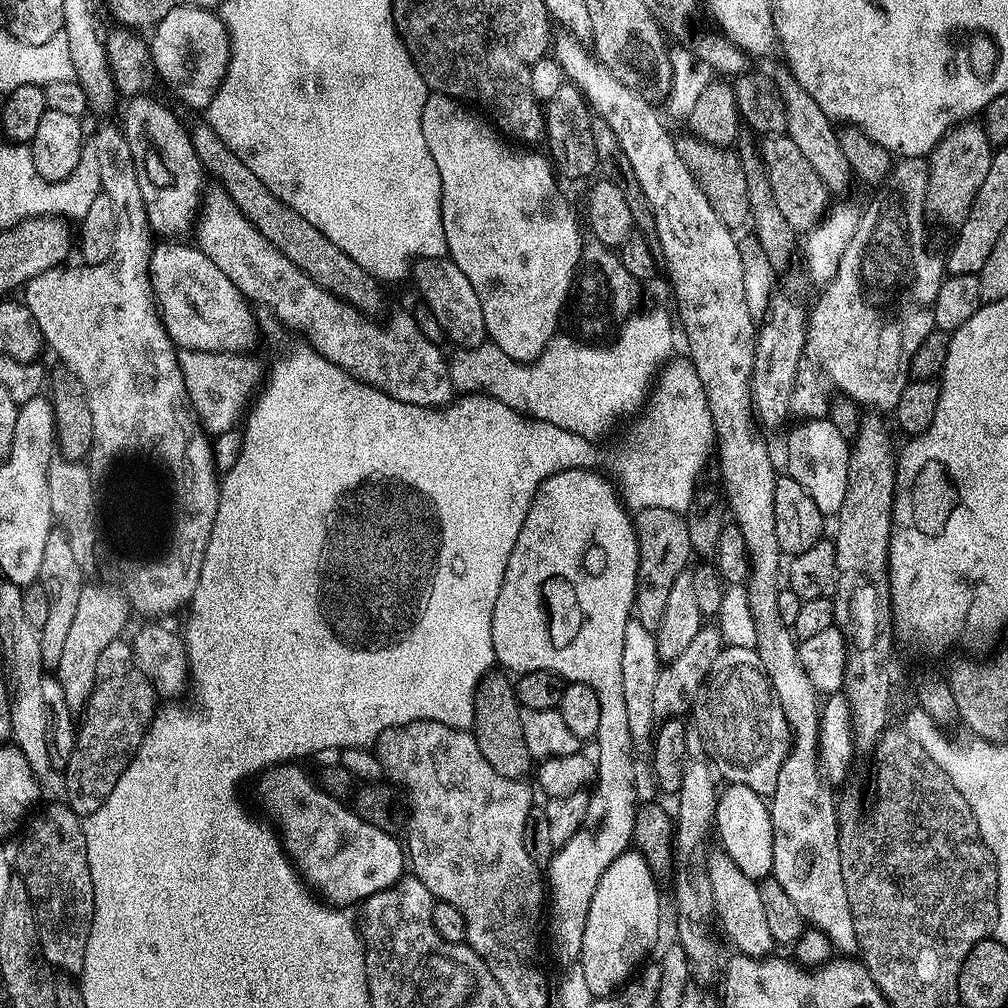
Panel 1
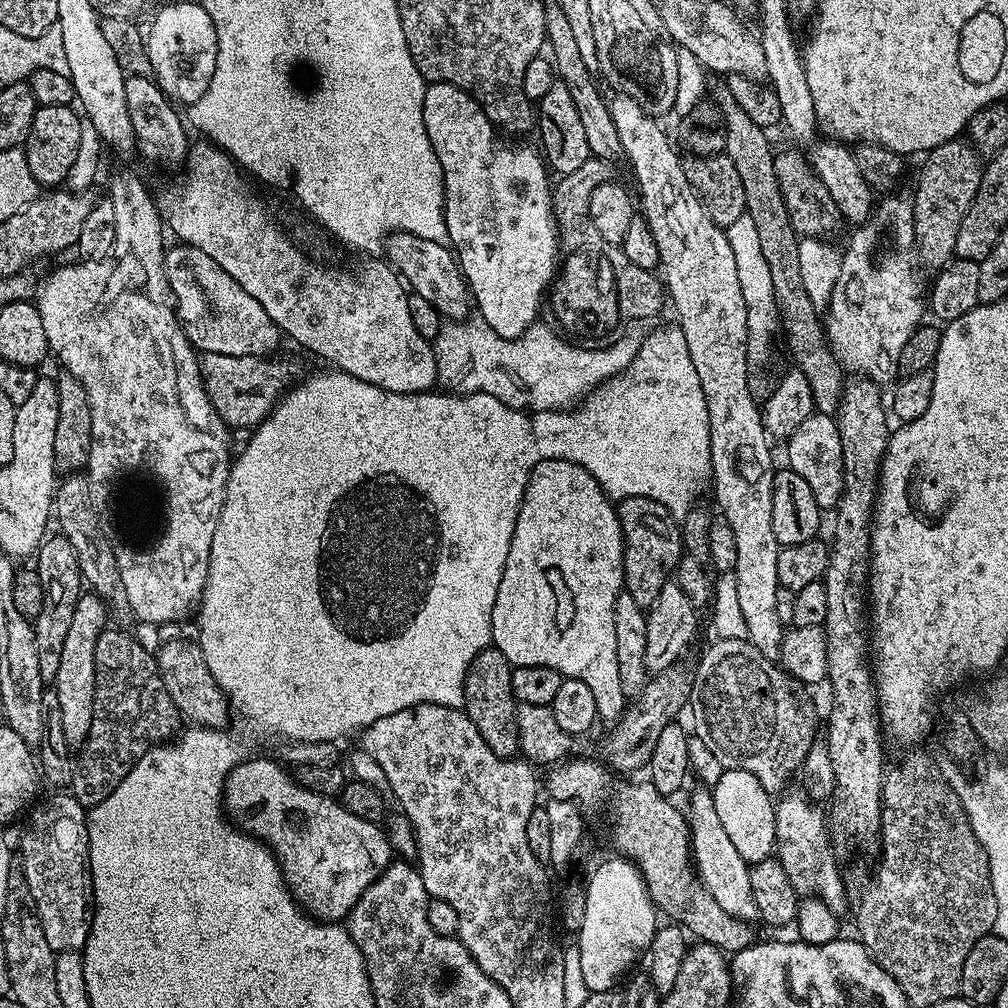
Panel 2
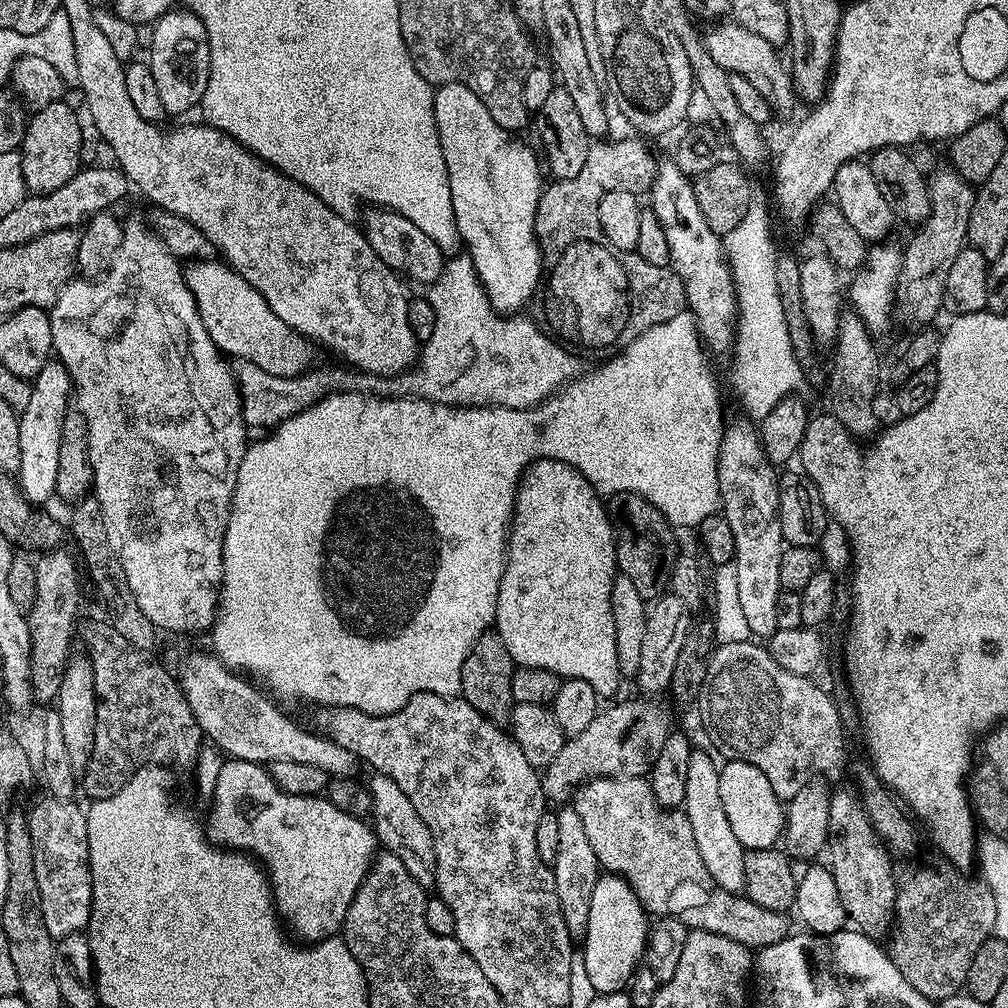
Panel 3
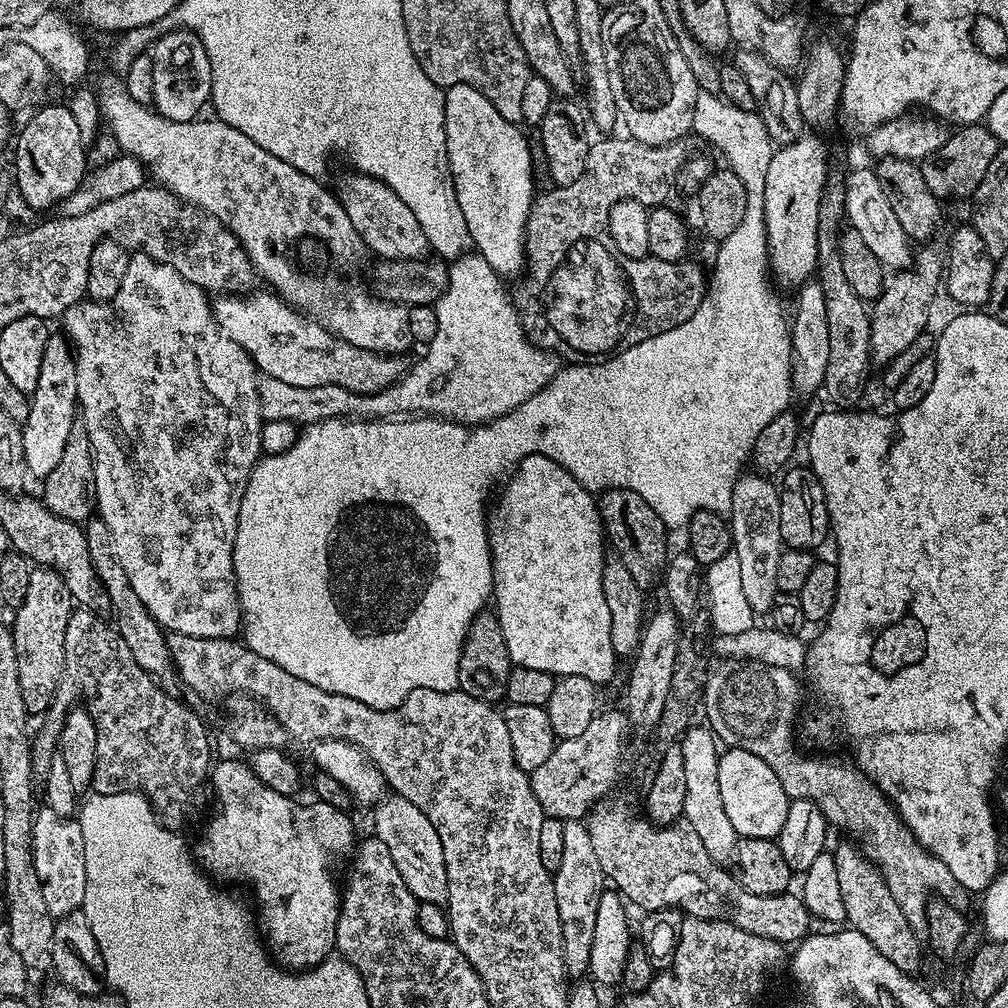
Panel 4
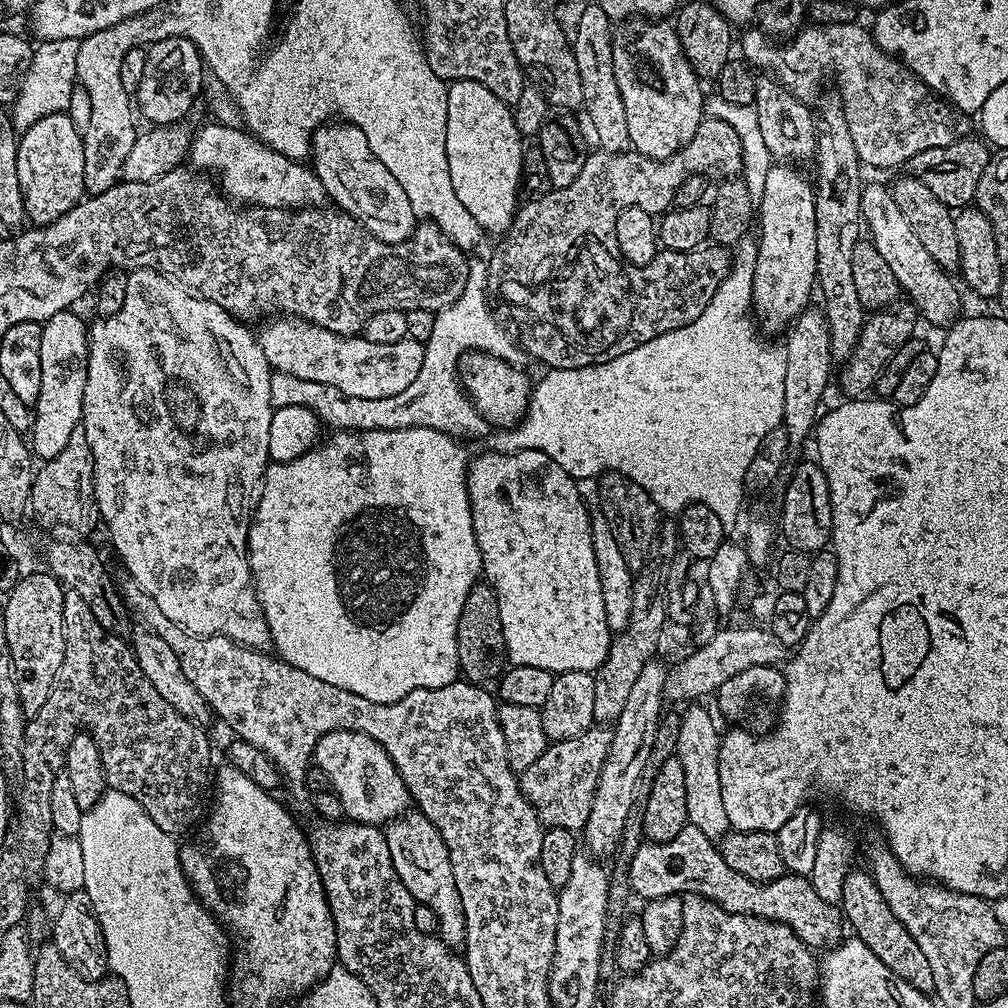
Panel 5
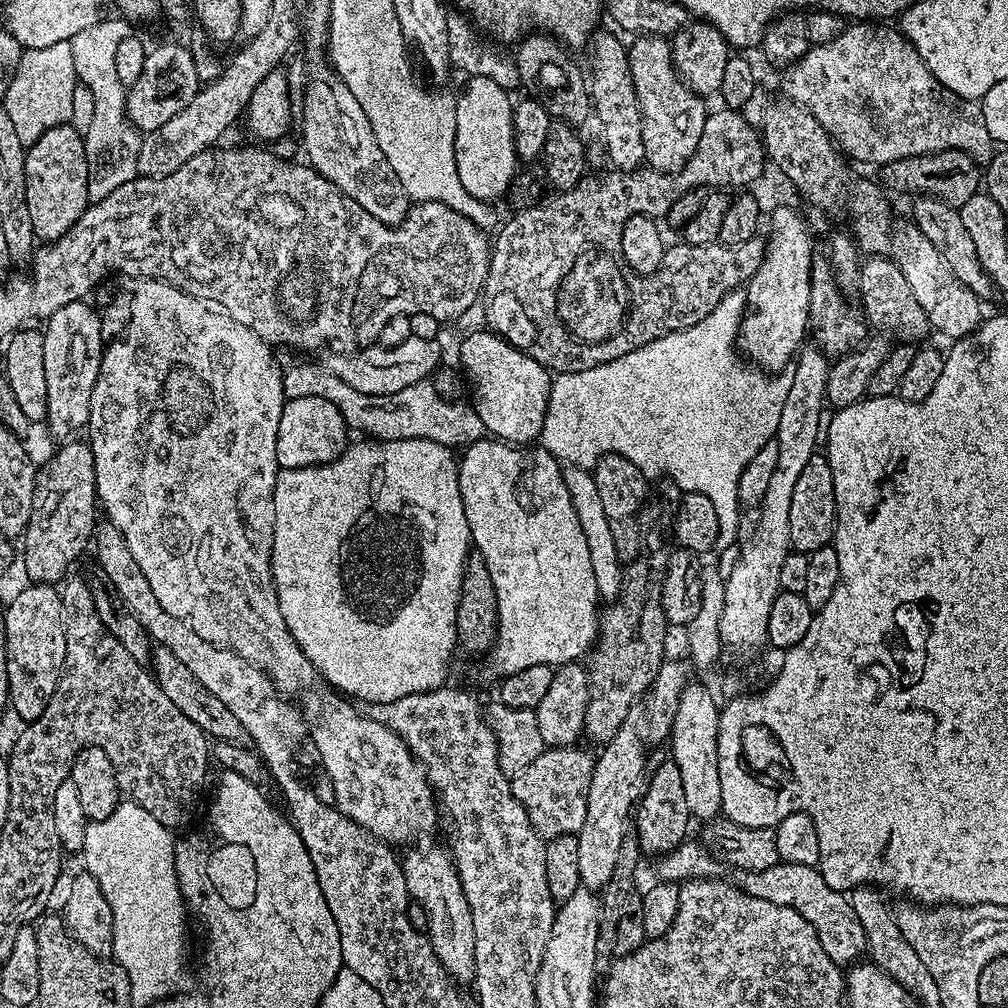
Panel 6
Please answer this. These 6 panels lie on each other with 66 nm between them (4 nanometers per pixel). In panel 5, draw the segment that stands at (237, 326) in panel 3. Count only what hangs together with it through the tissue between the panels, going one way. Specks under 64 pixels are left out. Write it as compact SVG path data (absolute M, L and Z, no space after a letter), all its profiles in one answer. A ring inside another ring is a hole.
M272 318L258 339L268 365L278 372L334 386L350 398L383 398L402 394L424 370L424 344L407 338L383 344L370 342L364 334L339 336L336 332L299 318ZM284 319L284 320L280 320Z

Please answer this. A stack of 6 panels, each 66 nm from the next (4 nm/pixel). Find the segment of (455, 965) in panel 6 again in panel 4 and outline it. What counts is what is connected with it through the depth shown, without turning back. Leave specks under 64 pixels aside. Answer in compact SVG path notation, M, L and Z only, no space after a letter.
M395 794L385 795L373 812L376 812L372 816L374 834L386 842L386 850L390 850L390 858L394 858L394 866L398 866L398 874L402 874L410 894L414 894L417 902L447 905L446 858L442 855L442 838L438 838L430 818L414 802L406 802L406 798Z

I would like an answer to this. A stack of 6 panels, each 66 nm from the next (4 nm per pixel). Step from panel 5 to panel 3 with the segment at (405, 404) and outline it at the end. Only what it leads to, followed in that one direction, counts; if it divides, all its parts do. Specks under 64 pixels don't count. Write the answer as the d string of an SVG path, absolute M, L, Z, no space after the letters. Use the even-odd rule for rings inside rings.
M452 254L445 259L444 270L427 289L426 299L434 306L434 334L423 341L420 365L409 376L401 375L395 381L400 391L397 393L455 408L535 408L577 375L577 357L557 344L535 319L524 314L505 318L497 313L480 285L474 262L466 254ZM245 360L239 361L235 365L234 375L236 377L236 387L240 390L240 406L244 413L244 423L248 428L262 427L271 430L276 425L281 424L283 420L289 420L294 414L306 410L311 404L317 404L325 396L330 396L334 392L363 392L365 394L380 394L385 390L385 381L379 376L369 376L361 374L356 370L344 370L348 372L316 372L309 370L303 376L279 376L270 374L262 370L262 366L254 366Z

